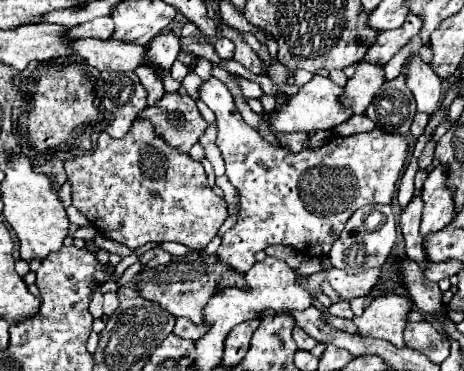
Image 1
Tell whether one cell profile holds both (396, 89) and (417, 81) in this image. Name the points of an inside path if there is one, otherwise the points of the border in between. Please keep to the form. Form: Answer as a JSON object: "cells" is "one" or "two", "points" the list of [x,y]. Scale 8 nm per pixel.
{"cells":"two","points":[[406,66],[406,84],[408,85],[409,91],[412,91],[413,99],[415,100],[417,106],[417,112]]}

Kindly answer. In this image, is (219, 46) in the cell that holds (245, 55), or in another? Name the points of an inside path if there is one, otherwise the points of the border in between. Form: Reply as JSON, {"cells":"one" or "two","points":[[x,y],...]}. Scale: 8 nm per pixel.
{"cells":"two","points":[[220,34],[222,36],[225,36],[225,39],[230,39],[235,44],[233,58]]}

